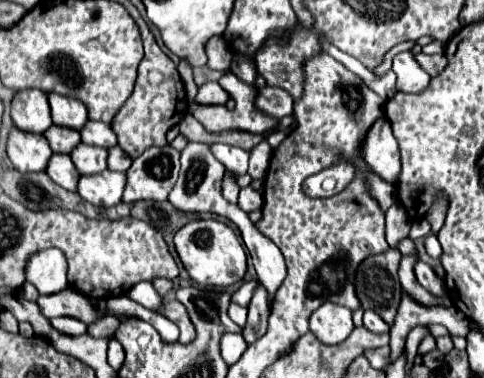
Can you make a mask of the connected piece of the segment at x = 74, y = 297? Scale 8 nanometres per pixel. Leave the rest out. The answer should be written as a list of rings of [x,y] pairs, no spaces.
[[[66,288],[66,290],[62,290],[62,294],[40,296],[36,300],[36,304],[40,306],[40,312],[48,320],[56,318],[56,316],[68,316],[68,318],[76,318],[90,326],[92,322],[102,318],[102,314],[96,310],[96,306],[74,288]]]

